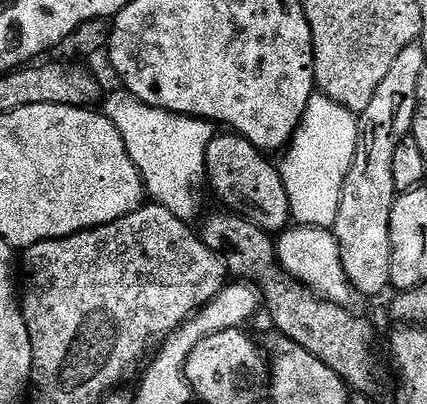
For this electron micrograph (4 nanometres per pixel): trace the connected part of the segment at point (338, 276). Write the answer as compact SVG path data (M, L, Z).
M292 225L278 235L277 261L286 274L291 275L295 281L302 282L310 293L318 294L326 302L332 302L338 306L350 307L352 305L351 282L345 276L339 245L331 230Z

